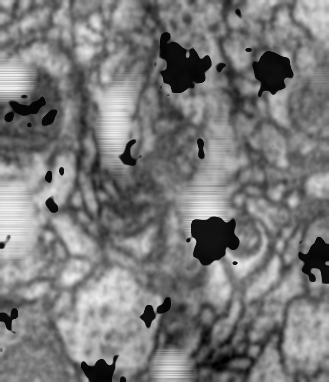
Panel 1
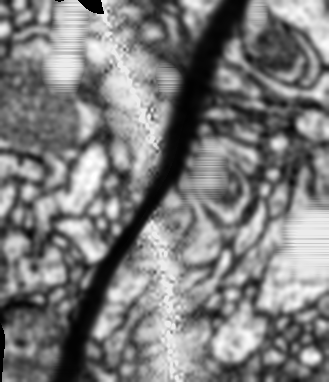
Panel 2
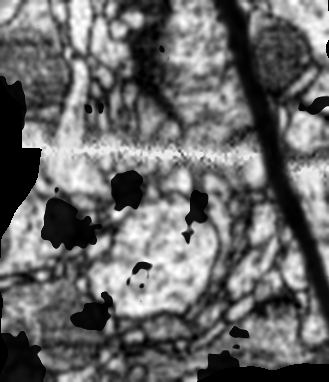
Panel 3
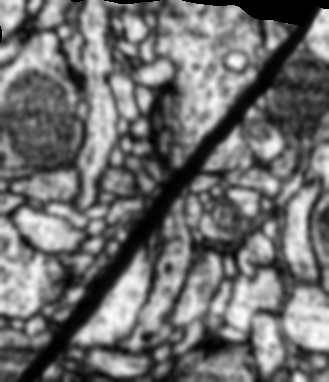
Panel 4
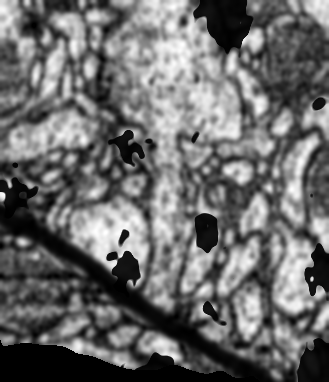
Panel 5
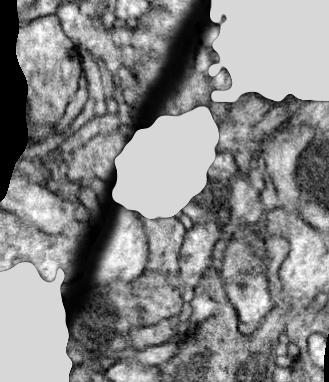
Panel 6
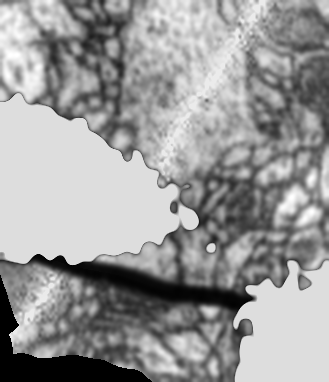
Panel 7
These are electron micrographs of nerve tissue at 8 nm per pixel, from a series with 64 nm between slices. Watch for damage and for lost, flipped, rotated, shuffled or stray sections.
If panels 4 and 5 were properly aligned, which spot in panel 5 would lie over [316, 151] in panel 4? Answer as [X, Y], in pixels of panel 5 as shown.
[308, 112]

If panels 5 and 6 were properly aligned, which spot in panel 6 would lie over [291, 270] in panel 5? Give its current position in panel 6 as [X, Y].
[300, 264]

